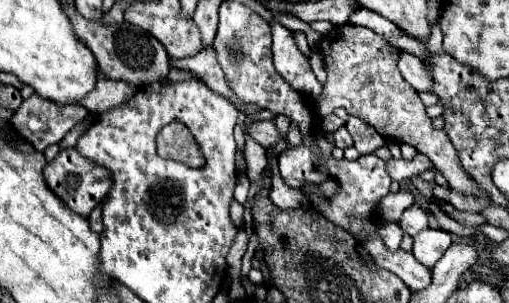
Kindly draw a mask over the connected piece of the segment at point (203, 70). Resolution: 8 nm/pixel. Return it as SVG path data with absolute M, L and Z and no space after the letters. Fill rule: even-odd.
M205 48L201 50L199 54L195 54L193 58L183 58L183 59L171 59L171 66L179 66L183 70L189 70L189 72L195 72L199 74L199 78L217 94L221 96L227 96L229 100L233 100L235 104L241 106L241 110L245 108L245 104L235 96L235 92L231 92L227 88L227 80L223 76L223 68L219 68L219 62L215 60L215 48Z

